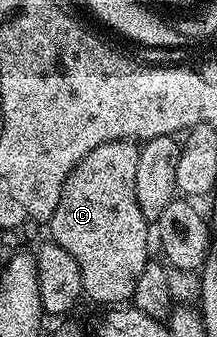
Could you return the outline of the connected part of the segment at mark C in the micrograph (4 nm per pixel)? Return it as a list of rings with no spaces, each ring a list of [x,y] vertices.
[[[124,139],[91,149],[71,169],[59,205],[55,205],[55,213],[47,221],[52,242],[67,249],[75,257],[75,265],[79,265],[86,300],[109,303],[105,305],[132,300],[135,281],[139,281],[139,273],[150,262],[151,223],[143,217],[143,209],[139,209],[135,197],[135,169],[140,152],[136,142]]]

